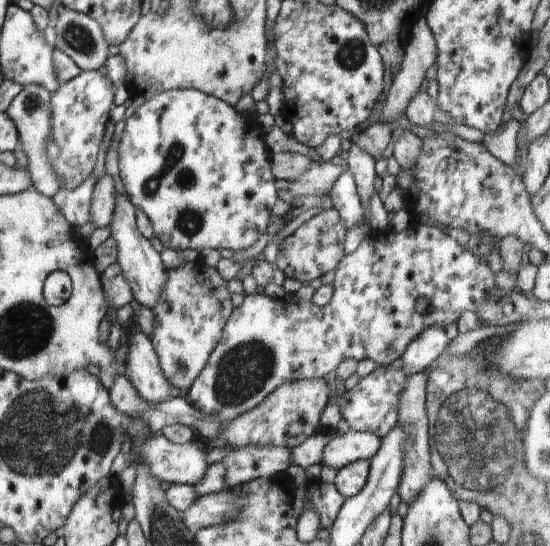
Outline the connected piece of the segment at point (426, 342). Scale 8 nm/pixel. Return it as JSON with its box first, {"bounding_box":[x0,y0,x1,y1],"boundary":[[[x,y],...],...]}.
{"bounding_box":[402,327,449,377],"boundary":[[[428,327],[424,329],[402,353],[402,370],[408,377],[426,371],[433,360],[446,353],[449,338],[444,329]]]}

